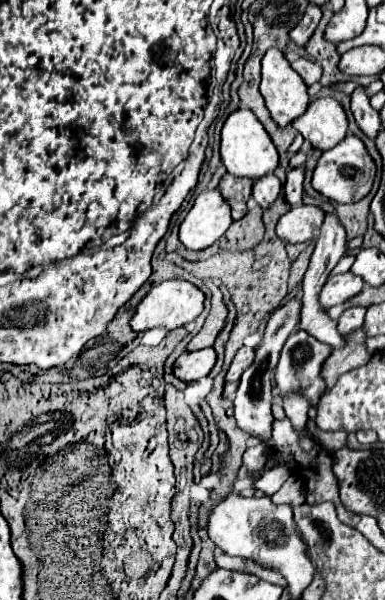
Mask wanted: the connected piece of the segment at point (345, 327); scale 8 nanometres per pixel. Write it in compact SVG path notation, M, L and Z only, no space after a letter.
M348 307L338 319L340 335L350 335L352 331L360 329L364 323L364 313L366 313L366 307Z

